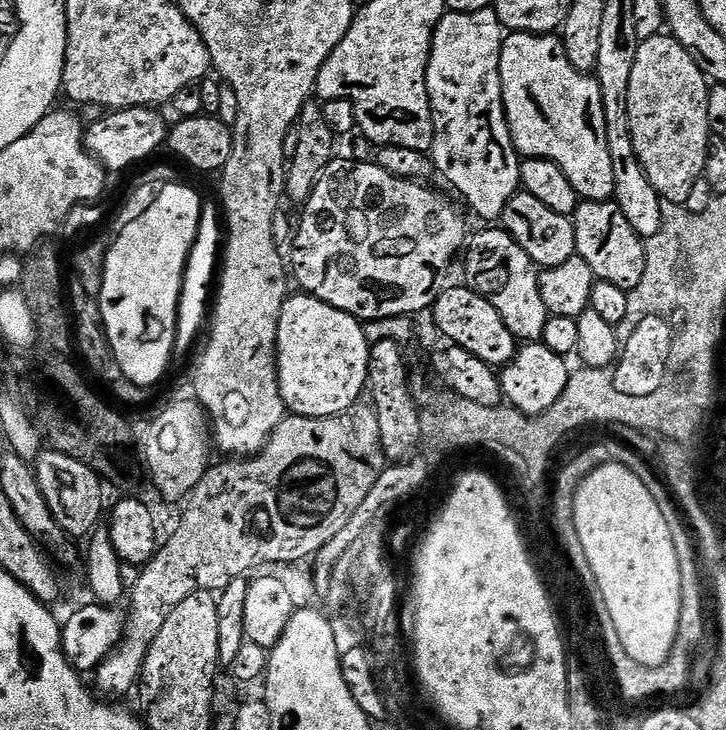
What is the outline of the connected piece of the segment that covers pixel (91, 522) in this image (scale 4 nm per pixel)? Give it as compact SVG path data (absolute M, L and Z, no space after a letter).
M51 450L45 451L34 467L38 482L42 486L42 494L61 530L72 538L91 537L101 527L100 515L104 512L105 485L99 474L74 458Z

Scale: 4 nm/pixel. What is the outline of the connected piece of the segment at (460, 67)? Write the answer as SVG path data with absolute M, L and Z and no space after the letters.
M492 8L477 12L449 11L440 19L440 25L432 39L428 59L428 97L432 103L434 142L430 155L436 171L445 176L460 191L460 196L481 216L484 222L496 222L506 210L506 202L521 191L520 165L522 157L516 151L508 119L504 113L502 78L500 77L500 55L504 45L506 29Z

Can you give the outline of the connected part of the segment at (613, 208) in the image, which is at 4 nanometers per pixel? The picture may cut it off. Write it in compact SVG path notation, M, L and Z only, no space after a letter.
M585 200L576 207L572 225L576 235L576 255L584 259L586 266L590 266L597 280L611 282L628 293L633 292L638 282L642 282L642 274L646 270L645 241L641 240L634 226L630 226L626 214L622 214L620 207L612 200Z

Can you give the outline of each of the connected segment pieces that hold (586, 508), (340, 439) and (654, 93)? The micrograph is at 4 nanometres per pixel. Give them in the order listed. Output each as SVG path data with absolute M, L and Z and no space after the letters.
M611 462L601 464L589 476L585 476L582 483L580 483L580 488L576 492L572 517L576 523L578 542L582 542L582 550L586 550L586 562L590 566L590 570L594 570L594 578L596 579L598 590L606 602L606 610L610 610L610 622L614 622L614 630L618 630L618 639L622 641L626 654L630 654L630 658L634 658L634 662L651 668L657 668L668 663L672 659L672 647L676 644L676 635L680 632L684 615L684 607L682 606L682 570L678 562L678 554L674 550L674 538L670 538L670 526L666 526L666 518L662 518L662 510L658 510L658 502L654 502L654 494L650 494L648 485L645 484L644 480L638 478L638 474L630 474L630 470L626 470L626 466Z
M353 406L351 408L347 408L342 414L338 414L337 416L327 416L326 418L310 418L309 416L293 416L291 414L285 415L282 423L276 427L276 430L272 437L268 439L268 444L262 449L261 452L256 453L255 456L251 458L228 458L225 464L220 464L217 466L209 467L208 472L202 478L200 482L198 482L197 486L191 492L191 495L188 496L186 500L186 505L188 505L188 509L184 512L184 517L180 520L180 525L176 528L176 533L173 534L172 537L169 538L168 544L161 543L159 545L158 551L152 555L151 560L148 561L147 564L143 565L140 569L140 577L138 578L138 584L132 588L130 591L130 600L132 597L132 609L127 609L126 612L126 623L124 625L124 636L120 639L120 644L115 648L114 651L108 655L102 663L96 668L94 673L94 679L96 679L96 684L94 683L94 688L97 693L101 697L104 698L120 698L116 696L124 696L128 691L135 689L137 685L140 683L140 675L142 674L142 670L144 669L144 663L146 662L146 654L148 653L149 646L154 642L154 638L158 638L158 630L162 630L163 624L166 622L166 618L168 617L168 612L170 610L174 610L174 606L178 606L182 602L186 602L186 598L190 598L190 594L194 594L195 592L211 592L213 594L219 593L223 588L225 588L230 582L234 582L235 580L239 580L241 578L247 577L249 574L247 572L255 573L257 570L255 568L260 568L263 564L296 564L299 560L304 560L307 558L315 557L316 553L322 551L324 547L328 545L330 542L330 538L334 538L334 534L338 534L348 523L352 521L352 515L358 510L358 506L362 506L362 502L366 498L366 494L370 494L370 490L374 486L374 482L378 482L378 478L381 474L383 474L386 461L384 459L384 450L382 448L382 434L378 430L378 418L376 417L376 409L371 406L365 406L365 408L360 408L361 406Z
M661 34L641 40L634 58L634 71L630 74L630 90L626 94L626 110L630 122L630 138L634 142L634 154L650 178L650 186L658 190L661 200L669 204L683 204L694 191L694 182L704 174L706 150L710 139L708 126L708 93L710 81L690 58L690 54L670 34Z

